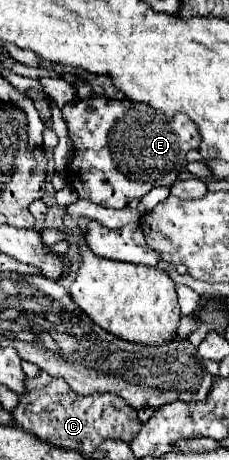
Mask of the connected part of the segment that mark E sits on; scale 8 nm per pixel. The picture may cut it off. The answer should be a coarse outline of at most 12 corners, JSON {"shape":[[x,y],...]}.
{"shape":[[145,103],[61,113],[79,199],[123,209],[171,187],[201,143]]}

